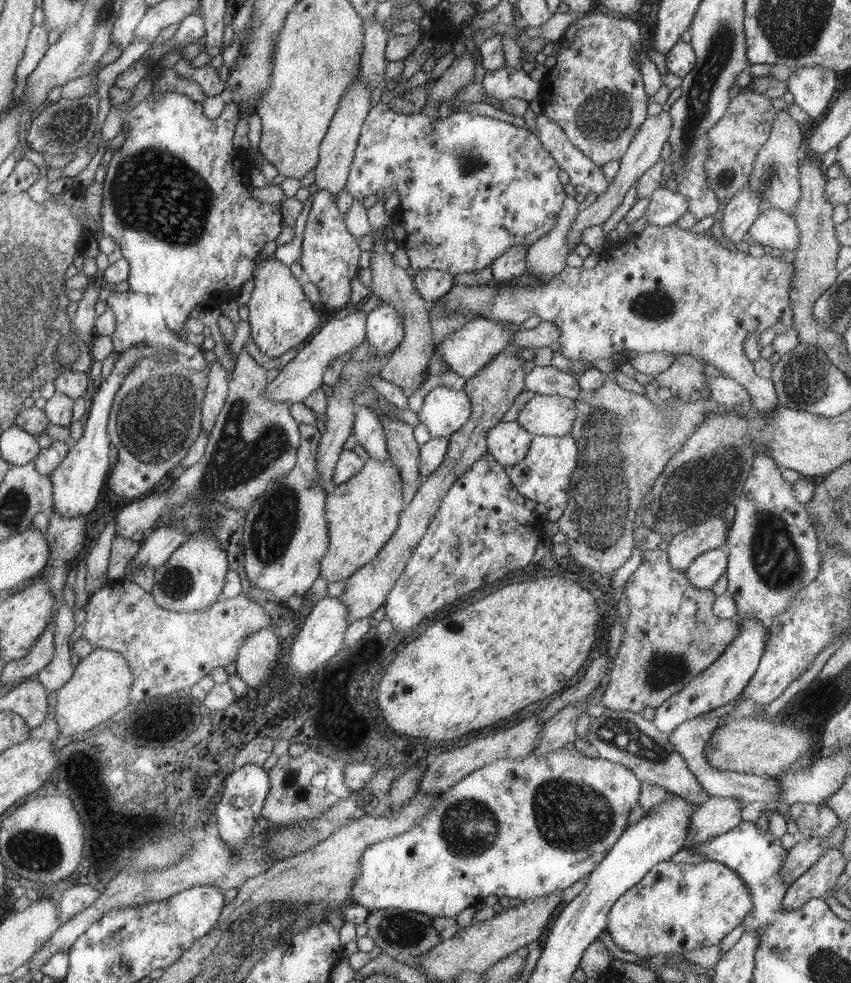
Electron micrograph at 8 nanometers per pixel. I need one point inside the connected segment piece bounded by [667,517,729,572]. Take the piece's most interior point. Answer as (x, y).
(686, 546)

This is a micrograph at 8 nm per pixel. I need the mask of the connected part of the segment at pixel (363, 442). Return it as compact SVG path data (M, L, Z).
M361 406L356 412L353 433L358 439L358 444L368 452L370 458L378 462L386 462L389 459L383 424L371 408Z

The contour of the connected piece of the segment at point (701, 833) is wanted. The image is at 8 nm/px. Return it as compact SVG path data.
M708 797L692 814L687 849L693 851L694 846L734 830L742 822L740 811L743 806L732 798Z

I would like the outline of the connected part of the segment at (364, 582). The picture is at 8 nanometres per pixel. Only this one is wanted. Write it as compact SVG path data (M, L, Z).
M508 344L482 370L478 370L474 376L466 379L463 389L468 400L470 400L470 404L472 404L472 412L468 422L448 439L447 454L439 466L439 470L427 476L420 488L416 490L414 498L406 503L406 508L399 519L399 528L395 534L391 536L387 544L384 544L374 560L359 568L348 578L348 584L346 584L346 588L344 588L339 599L348 608L350 623L372 616L372 613L376 612L386 602L388 592L395 587L400 576L403 575L404 567L412 558L412 552L416 550L420 540L427 534L432 519L438 514L444 496L458 482L460 476L468 472L475 463L483 458L484 452L486 452L486 434L502 420L502 416L510 410L514 398L524 390L522 366L526 362L522 362L522 357L516 356L519 349L518 346Z

